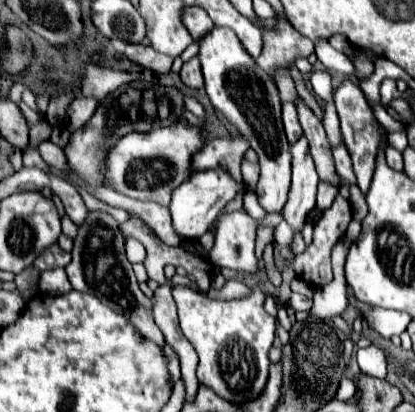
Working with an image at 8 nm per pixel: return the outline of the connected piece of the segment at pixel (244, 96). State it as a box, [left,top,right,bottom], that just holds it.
[199,27,291,213]

